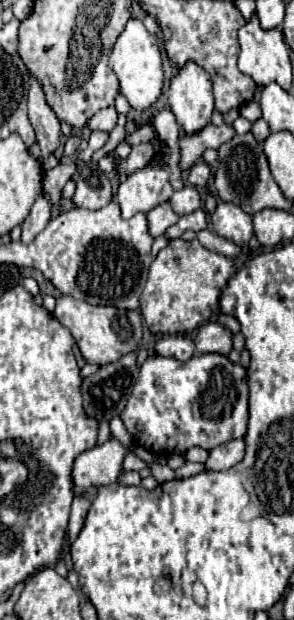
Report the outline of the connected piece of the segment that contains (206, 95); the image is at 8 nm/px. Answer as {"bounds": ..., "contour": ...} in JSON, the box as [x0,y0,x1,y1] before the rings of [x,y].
{"bounds":[169,62,211,134],"contour":[[[187,62],[175,72],[169,84],[169,106],[187,134],[199,132],[211,122],[211,80],[199,64]]]}

